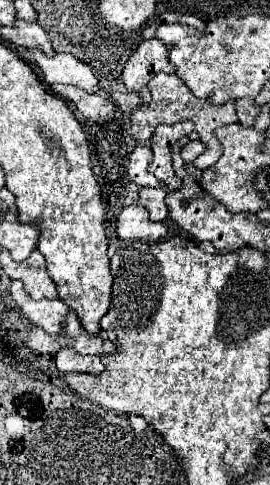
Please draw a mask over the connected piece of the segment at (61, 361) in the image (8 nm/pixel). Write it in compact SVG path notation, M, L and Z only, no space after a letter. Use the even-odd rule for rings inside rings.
M62 348L56 358L56 368L60 372L88 372L88 374L100 374L104 364L100 362L100 356L82 356L74 348Z

